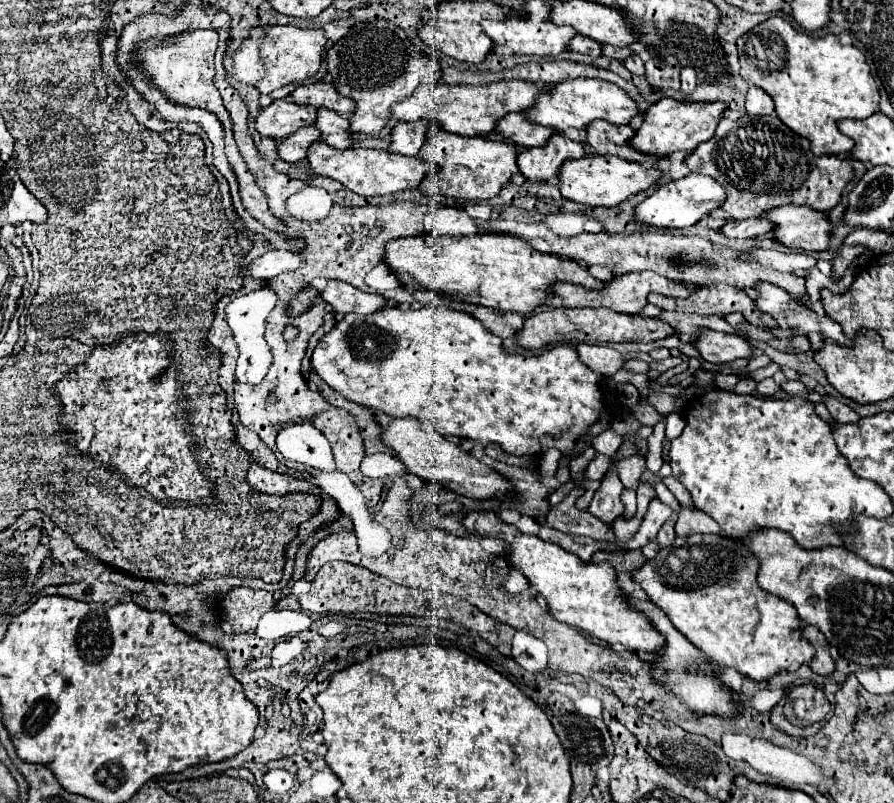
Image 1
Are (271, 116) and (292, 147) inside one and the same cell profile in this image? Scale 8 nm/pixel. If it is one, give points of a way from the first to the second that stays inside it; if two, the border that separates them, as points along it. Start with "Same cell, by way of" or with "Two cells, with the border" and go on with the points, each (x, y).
Two cells, with the border (277, 142), (285, 141), (290, 135), (292, 135), (292, 133), (298, 132), (298, 129), (315, 125)

